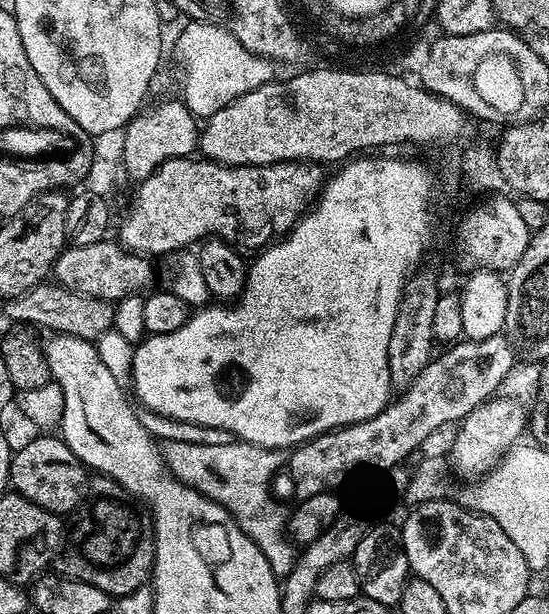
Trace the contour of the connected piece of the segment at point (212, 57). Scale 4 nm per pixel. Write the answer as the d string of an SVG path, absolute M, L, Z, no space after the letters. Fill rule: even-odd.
M189 21L187 25L176 38L176 62L180 65L180 86L184 89L182 101L198 120L207 120L214 112L246 96L246 92L254 92L254 88L273 81L273 63L242 48L228 30L209 22Z

